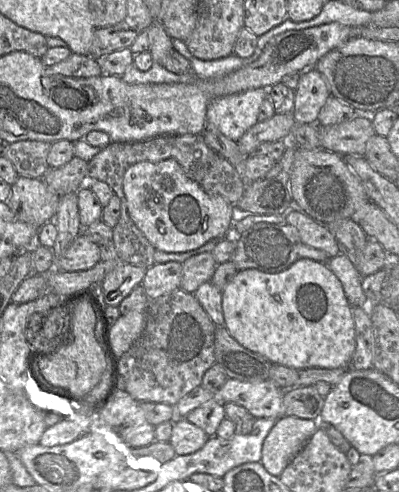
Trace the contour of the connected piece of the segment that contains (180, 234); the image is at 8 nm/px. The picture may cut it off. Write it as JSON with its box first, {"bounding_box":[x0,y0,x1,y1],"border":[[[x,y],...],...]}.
{"bounding_box":[123,159,239,253],"border":[[[174,159],[157,163],[142,161],[131,165],[123,178],[123,192],[129,215],[156,250],[183,253],[195,250],[212,239],[223,239],[239,210],[220,195],[207,194],[189,179]]]}

